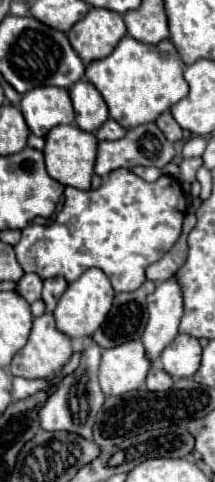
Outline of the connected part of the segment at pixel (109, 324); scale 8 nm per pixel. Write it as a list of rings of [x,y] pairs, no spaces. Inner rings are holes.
[[[146,281],[132,293],[116,293],[114,307],[110,309],[104,325],[92,335],[100,349],[110,349],[126,341],[140,339],[148,321],[146,297],[154,291],[154,281]]]

